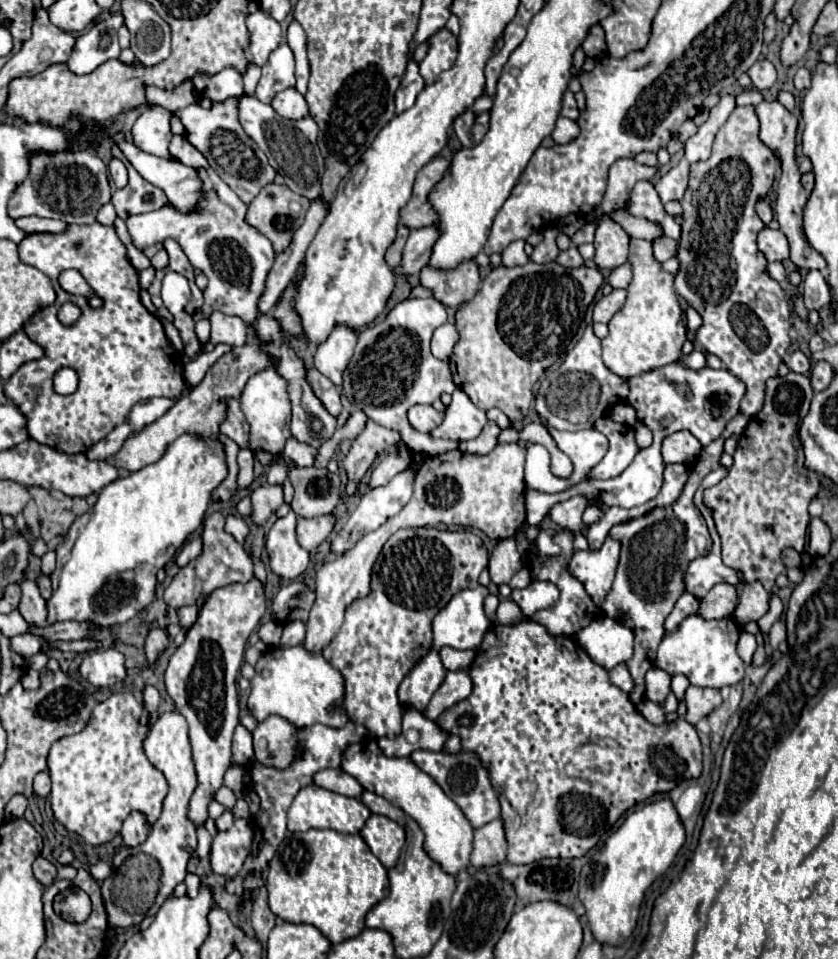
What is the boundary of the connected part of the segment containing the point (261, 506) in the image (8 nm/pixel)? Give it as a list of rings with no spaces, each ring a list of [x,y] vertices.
[[[261,485],[251,493],[253,521],[265,525],[265,521],[283,505],[283,485]]]

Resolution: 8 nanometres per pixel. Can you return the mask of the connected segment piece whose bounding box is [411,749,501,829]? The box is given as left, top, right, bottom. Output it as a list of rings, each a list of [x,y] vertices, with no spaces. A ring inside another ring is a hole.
[[[417,749],[411,753],[413,763],[431,775],[439,787],[445,791],[449,799],[453,799],[463,815],[469,819],[469,823],[477,829],[493,819],[499,817],[501,805],[499,805],[499,795],[495,793],[491,779],[489,779],[489,769],[480,761],[479,757],[471,751],[459,751],[459,753],[445,753],[445,751],[427,751],[427,749]]]

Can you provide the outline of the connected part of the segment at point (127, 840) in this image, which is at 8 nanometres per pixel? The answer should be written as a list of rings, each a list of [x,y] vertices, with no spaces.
[[[135,811],[131,813],[125,821],[123,821],[123,829],[121,829],[121,835],[123,835],[123,843],[127,847],[135,847],[139,843],[143,843],[147,839],[147,833],[149,833],[151,825],[147,821],[147,817],[143,817],[143,813]]]

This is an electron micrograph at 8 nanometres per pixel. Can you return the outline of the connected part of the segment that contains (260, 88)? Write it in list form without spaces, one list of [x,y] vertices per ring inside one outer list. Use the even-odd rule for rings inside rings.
[[[281,43],[275,53],[271,53],[267,65],[263,65],[263,75],[257,85],[255,97],[263,103],[271,103],[273,95],[295,85],[295,59],[287,43]]]

